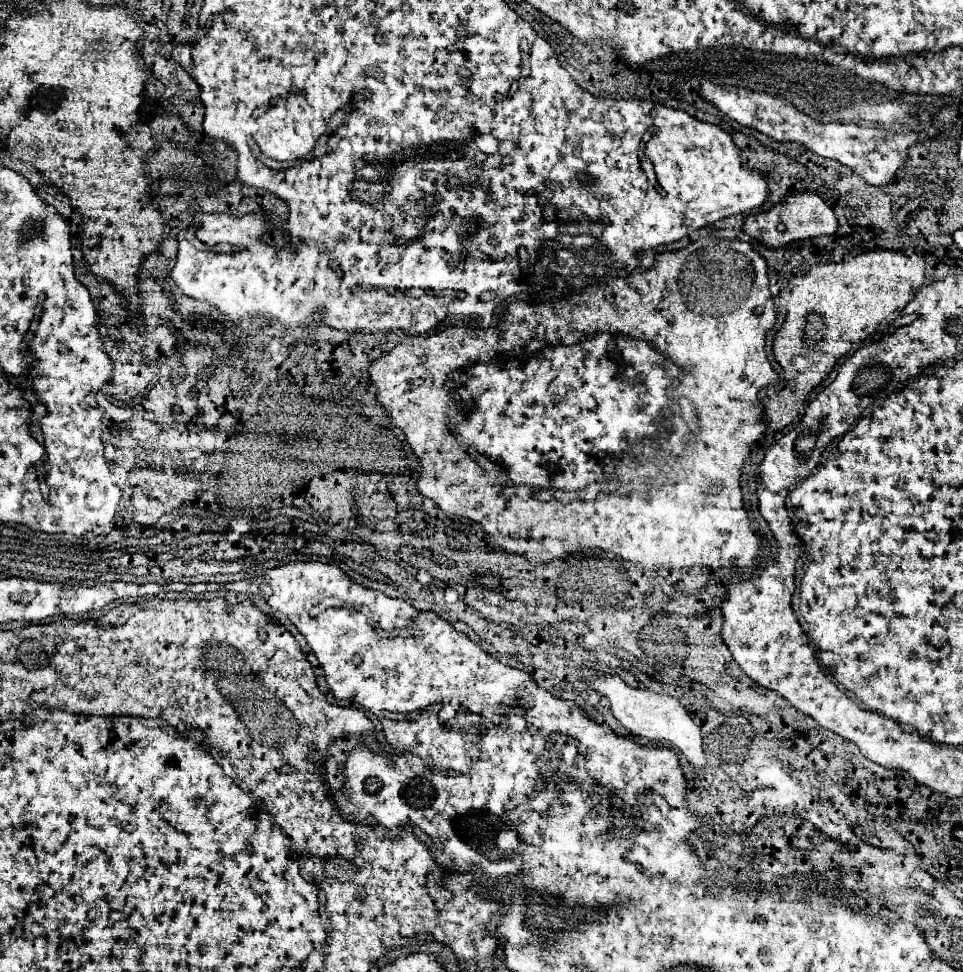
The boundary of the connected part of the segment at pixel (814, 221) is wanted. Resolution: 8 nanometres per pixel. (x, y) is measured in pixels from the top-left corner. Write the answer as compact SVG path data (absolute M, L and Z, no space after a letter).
M812 192L804 194L792 194L786 196L782 204L774 206L770 212L764 214L754 214L744 220L744 232L758 240L762 246L770 250L778 250L782 246L788 246L790 242L798 240L808 240L808 238L818 238L818 236L832 236L838 230L838 220L834 212L826 206L826 202Z

